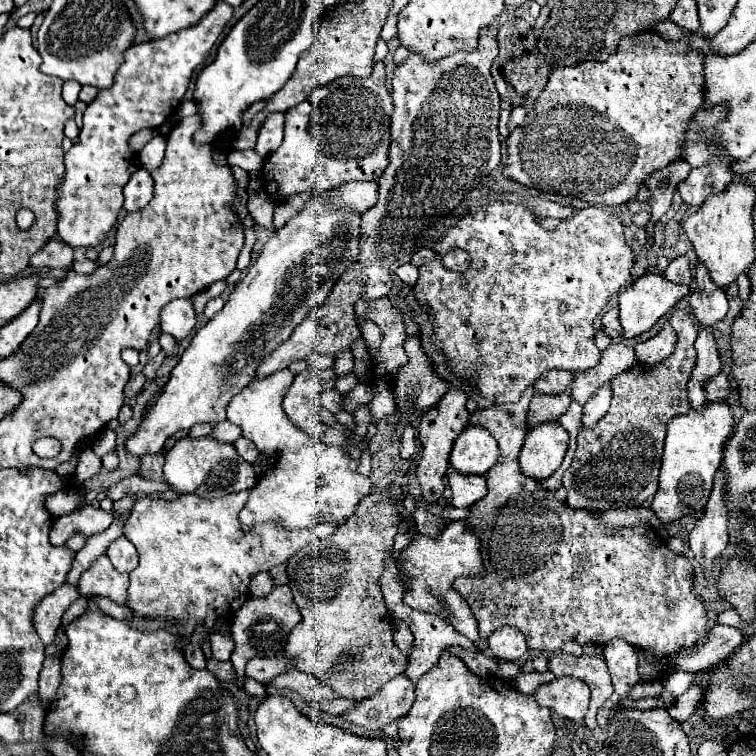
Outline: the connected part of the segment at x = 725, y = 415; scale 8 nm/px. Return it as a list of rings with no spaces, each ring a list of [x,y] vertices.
[[[707,402],[701,412],[691,410],[669,422],[665,438],[665,456],[661,460],[659,488],[651,502],[651,510],[663,524],[675,522],[687,514],[703,512],[713,476],[719,470],[725,440],[733,432],[733,414],[727,402]]]

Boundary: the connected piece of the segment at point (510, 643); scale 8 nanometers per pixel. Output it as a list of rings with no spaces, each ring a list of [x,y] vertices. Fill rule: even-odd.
[[[503,626],[489,636],[489,648],[497,660],[515,662],[527,652],[525,636],[517,628]]]

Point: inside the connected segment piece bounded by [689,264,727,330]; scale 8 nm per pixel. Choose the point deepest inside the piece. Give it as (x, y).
(709, 305)

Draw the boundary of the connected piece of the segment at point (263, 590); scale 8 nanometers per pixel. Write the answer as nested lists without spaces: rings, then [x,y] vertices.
[[[259,572],[251,578],[249,592],[251,596],[267,596],[275,588],[275,580],[269,576],[269,572]]]

